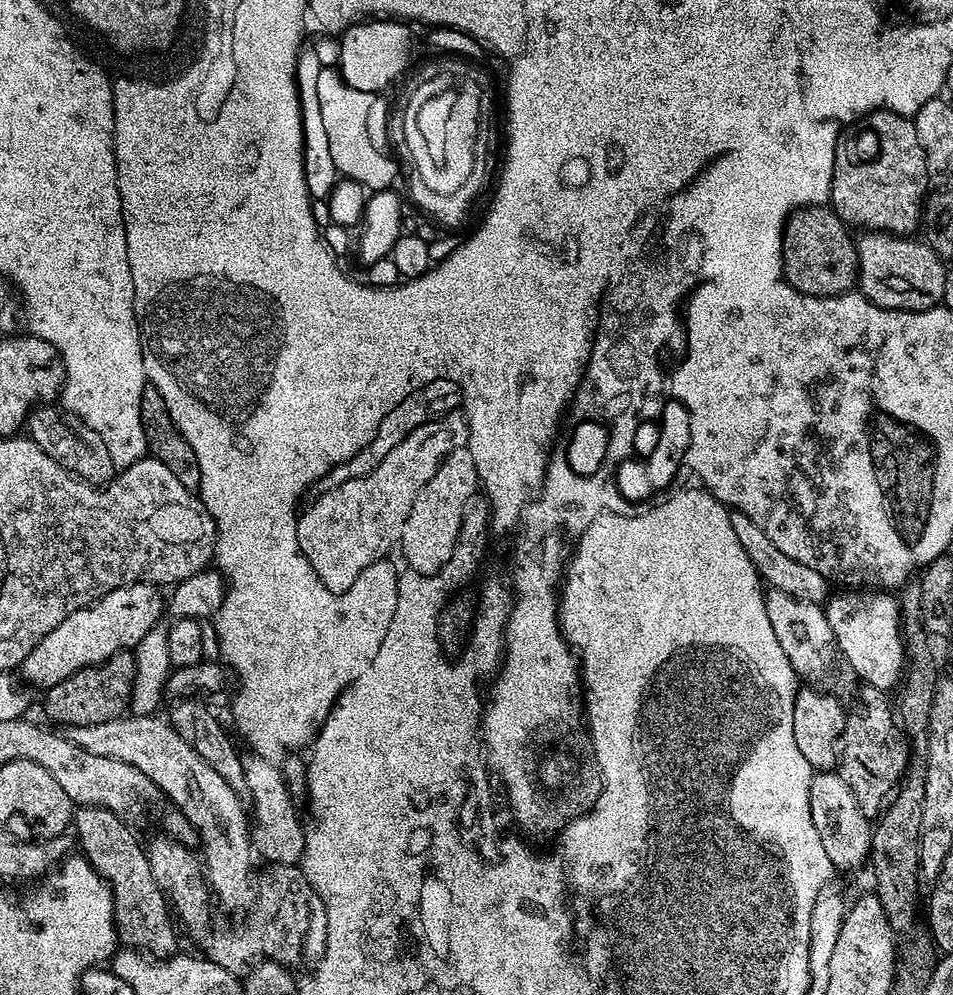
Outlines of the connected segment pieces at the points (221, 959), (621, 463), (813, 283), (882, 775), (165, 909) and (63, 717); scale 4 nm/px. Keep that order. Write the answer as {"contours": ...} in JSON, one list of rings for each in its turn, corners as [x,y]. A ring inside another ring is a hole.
{"contours":[[[[269,863],[267,867],[261,876],[259,873],[258,895],[250,911],[243,917],[244,924],[238,925],[233,932],[224,928],[221,932],[211,933],[212,945],[206,952],[207,959],[237,974],[243,973],[249,967],[248,951],[260,956],[256,958],[267,958],[278,964],[293,966],[292,964],[298,963],[300,959],[315,961],[321,955],[326,942],[326,906],[322,898],[318,898],[314,886],[310,886],[304,871],[294,864]]],[[[684,328],[684,344],[669,346],[664,340],[664,348],[656,348],[656,372],[660,372],[660,388],[656,388],[656,412],[652,416],[636,416],[632,420],[632,436],[628,436],[628,444],[624,448],[616,448],[616,424],[608,424],[608,420],[572,420],[572,428],[564,428],[564,432],[572,432],[572,436],[548,436],[548,448],[544,448],[544,468],[540,471],[540,485],[528,495],[524,504],[540,504],[544,500],[544,492],[548,492],[548,472],[552,472],[552,460],[556,460],[556,448],[564,452],[560,460],[568,464],[568,472],[572,476],[580,476],[580,480],[596,480],[596,476],[604,476],[608,480],[608,488],[612,488],[612,496],[616,500],[604,500],[604,504],[596,504],[596,520],[608,520],[608,516],[616,516],[616,520],[640,520],[647,512],[652,512],[652,492],[656,488],[668,488],[668,480],[672,480],[672,456],[676,452],[684,452],[684,444],[693,440],[693,423],[691,422],[692,408],[680,399],[674,390],[674,378],[682,367],[682,362],[688,360],[691,352],[691,337],[689,328]],[[640,460],[656,460],[656,488],[640,488]],[[623,476],[624,488],[632,486],[632,492],[624,492],[624,488],[616,488]]],[[[813,206],[810,208],[798,208],[789,217],[788,223],[784,227],[783,235],[786,239],[783,241],[782,251],[782,276],[787,280],[788,285],[794,290],[798,290],[807,296],[842,296],[846,292],[851,292],[857,287],[858,284],[858,265],[856,262],[856,240],[851,237],[849,225],[845,224],[843,220],[838,218],[838,214],[833,212],[831,207],[828,206]]],[[[861,687],[860,697],[847,709],[844,717],[844,735],[838,761],[840,777],[850,786],[862,814],[879,817],[890,797],[896,792],[908,770],[909,739],[898,723],[893,705],[888,705],[885,689]]],[[[80,806],[74,812],[74,836],[78,848],[81,848],[79,851],[94,871],[108,883],[108,889],[112,892],[112,916],[116,920],[119,943],[157,960],[166,960],[178,952],[177,925],[167,896],[158,882],[154,882],[145,845],[142,840],[140,844],[139,838],[124,824],[127,823],[108,808]]],[[[131,651],[116,652],[102,664],[83,668],[70,678],[47,689],[44,696],[44,712],[56,724],[68,728],[94,726],[98,722],[119,720],[129,711],[132,703],[132,683],[136,673],[136,658]]]]}

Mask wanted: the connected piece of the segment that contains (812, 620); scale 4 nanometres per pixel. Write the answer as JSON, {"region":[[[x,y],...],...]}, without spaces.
{"region":[[[768,588],[764,593],[764,601],[770,626],[774,626],[774,638],[778,638],[778,646],[782,646],[782,654],[786,654],[797,677],[812,686],[824,686],[827,680],[834,679],[836,663],[839,665],[842,657],[824,608],[819,604],[802,602],[777,588]]]}

